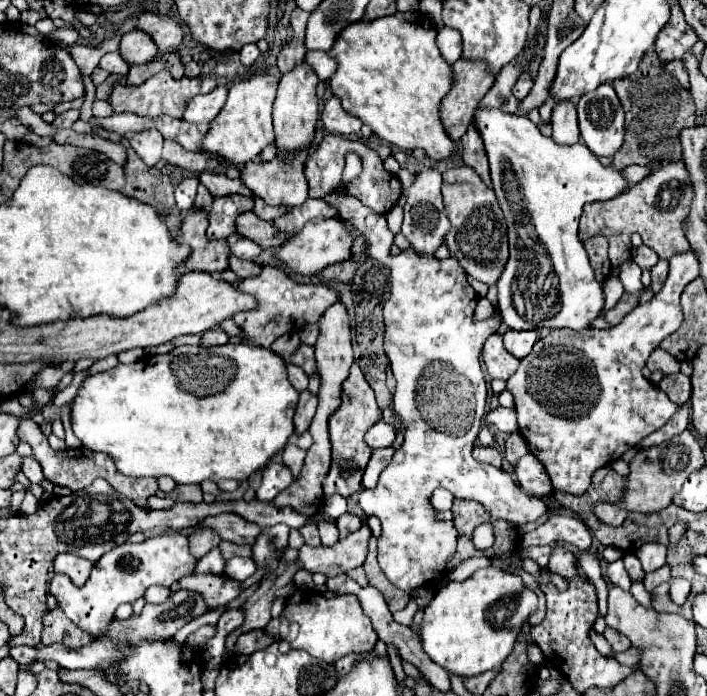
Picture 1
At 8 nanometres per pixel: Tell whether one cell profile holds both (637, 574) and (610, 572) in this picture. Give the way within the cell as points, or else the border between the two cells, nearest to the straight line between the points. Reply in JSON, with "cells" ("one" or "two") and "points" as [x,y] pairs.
{"cells":"two","points":[[623,558],[625,569],[627,570],[627,573],[629,574],[629,577],[631,578],[632,582]]}

